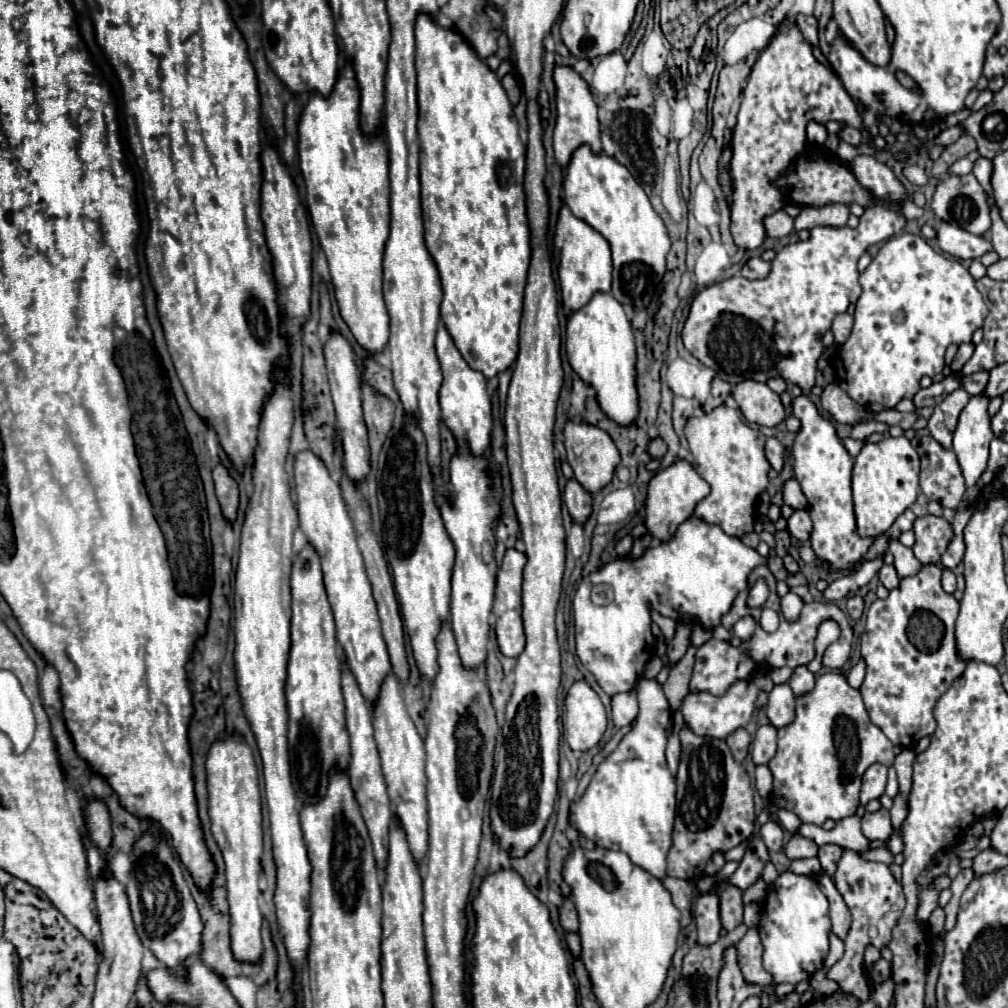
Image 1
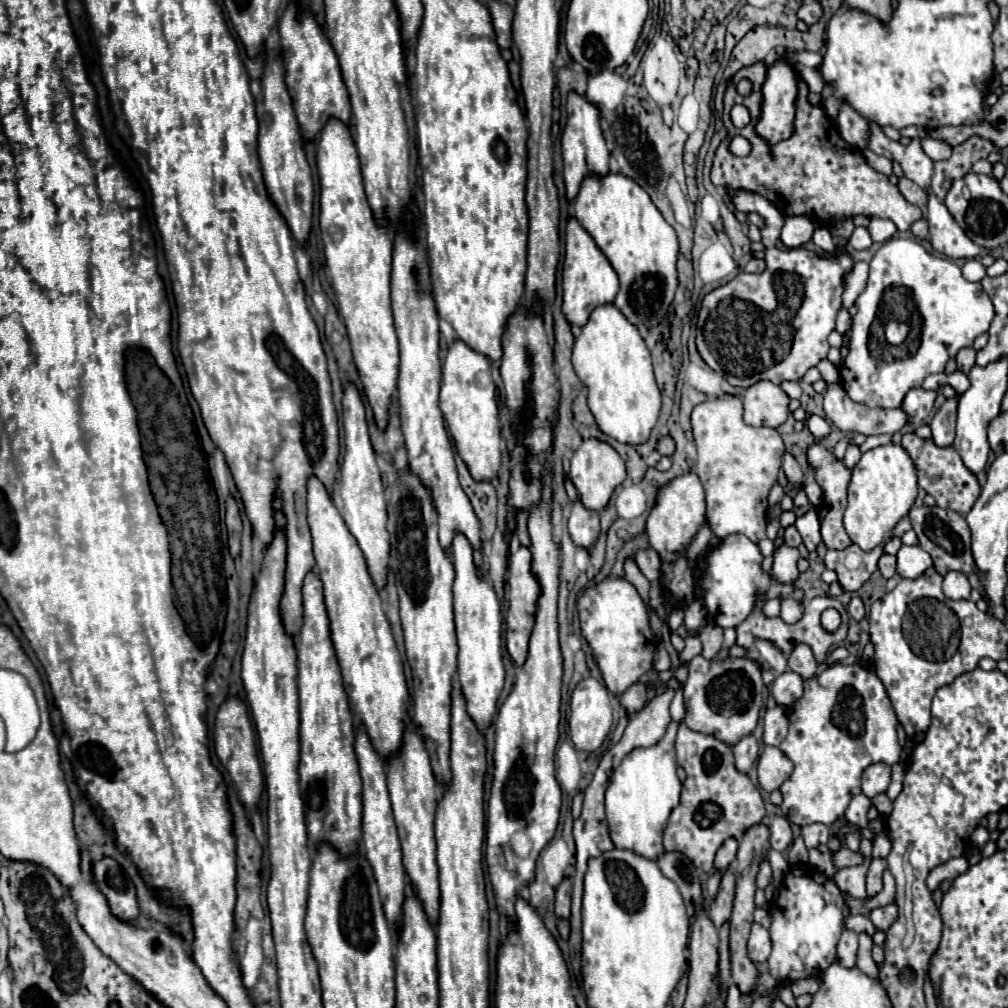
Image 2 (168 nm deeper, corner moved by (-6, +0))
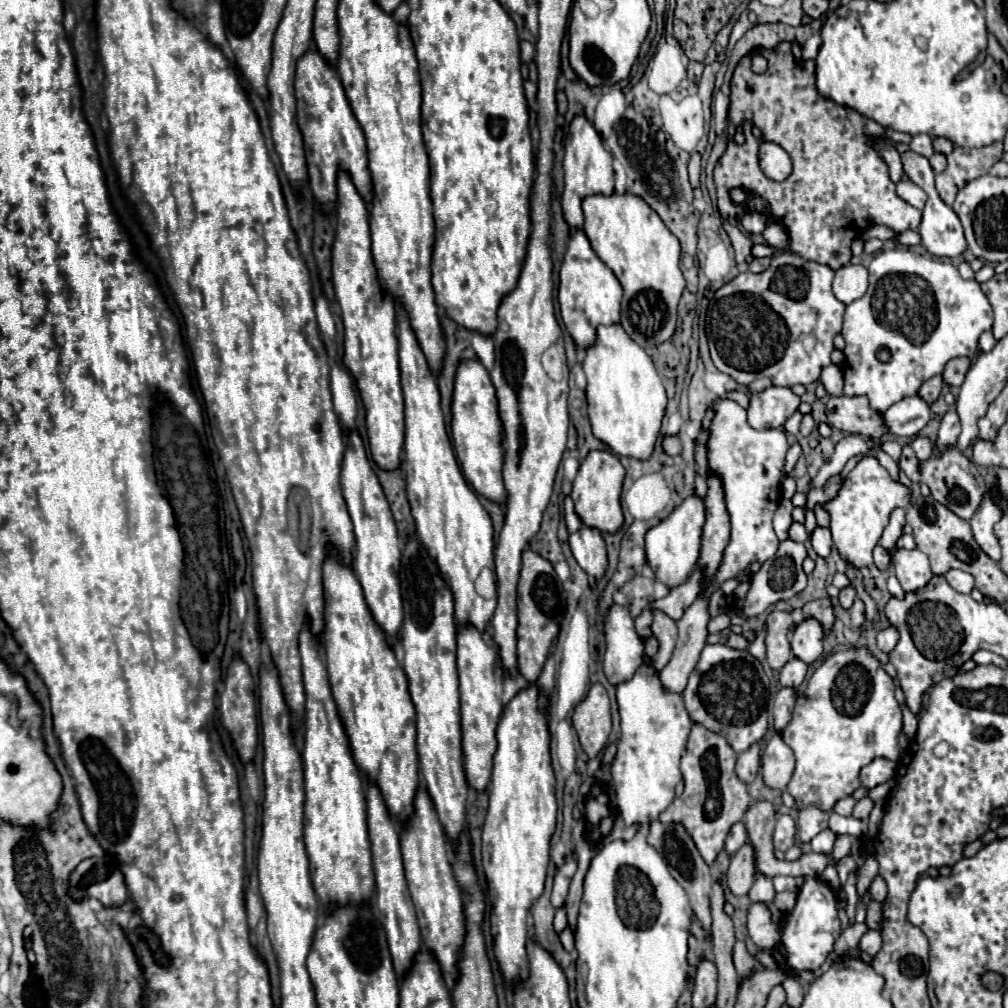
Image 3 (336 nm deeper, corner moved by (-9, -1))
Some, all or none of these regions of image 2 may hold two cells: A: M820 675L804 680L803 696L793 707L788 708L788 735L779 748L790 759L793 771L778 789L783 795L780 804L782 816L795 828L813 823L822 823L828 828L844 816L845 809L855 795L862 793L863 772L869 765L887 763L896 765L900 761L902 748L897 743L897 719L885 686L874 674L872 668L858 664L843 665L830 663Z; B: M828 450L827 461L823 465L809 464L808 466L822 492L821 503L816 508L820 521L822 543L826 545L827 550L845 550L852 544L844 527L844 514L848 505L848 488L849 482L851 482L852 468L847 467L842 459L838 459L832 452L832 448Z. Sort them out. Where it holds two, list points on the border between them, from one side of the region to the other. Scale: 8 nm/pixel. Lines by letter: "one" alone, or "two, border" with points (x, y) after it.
A: one
B: one

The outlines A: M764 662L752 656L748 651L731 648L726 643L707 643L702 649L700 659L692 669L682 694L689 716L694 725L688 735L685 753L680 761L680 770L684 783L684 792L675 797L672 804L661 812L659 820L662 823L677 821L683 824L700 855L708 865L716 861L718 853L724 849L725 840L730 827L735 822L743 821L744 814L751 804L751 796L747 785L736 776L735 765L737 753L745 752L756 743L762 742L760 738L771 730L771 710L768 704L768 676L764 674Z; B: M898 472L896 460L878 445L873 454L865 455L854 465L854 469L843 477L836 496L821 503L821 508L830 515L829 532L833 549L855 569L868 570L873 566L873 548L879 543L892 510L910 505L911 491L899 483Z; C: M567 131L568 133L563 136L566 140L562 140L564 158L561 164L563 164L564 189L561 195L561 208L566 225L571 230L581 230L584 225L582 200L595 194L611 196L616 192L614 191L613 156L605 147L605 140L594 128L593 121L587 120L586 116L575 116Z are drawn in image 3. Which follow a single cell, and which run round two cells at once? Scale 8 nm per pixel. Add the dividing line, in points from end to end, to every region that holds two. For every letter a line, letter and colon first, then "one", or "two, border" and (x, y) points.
A: two, border (695, 723), (699, 723), (719, 733), (736, 753)
B: two, border (873, 452), (879, 463), (898, 482)
C: one

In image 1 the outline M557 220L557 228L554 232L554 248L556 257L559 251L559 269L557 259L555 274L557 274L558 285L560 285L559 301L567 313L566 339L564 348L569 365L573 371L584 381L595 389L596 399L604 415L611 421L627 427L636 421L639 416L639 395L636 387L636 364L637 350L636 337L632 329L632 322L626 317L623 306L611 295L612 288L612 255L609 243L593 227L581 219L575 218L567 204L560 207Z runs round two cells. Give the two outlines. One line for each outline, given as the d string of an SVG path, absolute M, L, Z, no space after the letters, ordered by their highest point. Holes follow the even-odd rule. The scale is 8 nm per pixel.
M567 204L560 207L557 228L554 232L556 257L559 251L559 269L557 259L555 274L560 285L559 301L567 313L578 311L587 305L597 293L609 293L612 288L612 255L609 243L593 227L581 219L575 218Z
M611 292L597 293L587 305L578 311L569 313L566 339L564 340L566 357L573 371L584 381L584 384L591 385L595 389L596 399L604 415L623 427L636 421L636 416L639 416L640 411L636 387L636 364L638 362L636 337L632 329L632 322L625 314L623 306L613 298Z

